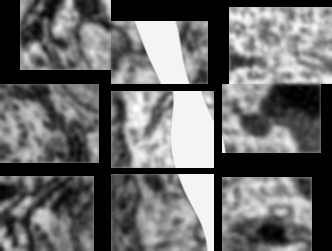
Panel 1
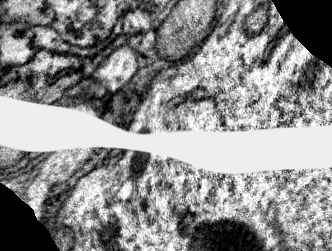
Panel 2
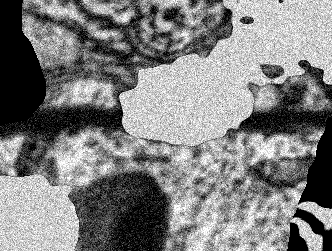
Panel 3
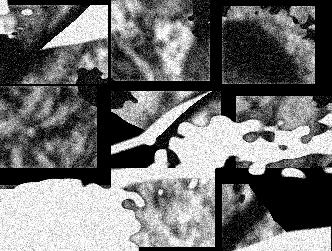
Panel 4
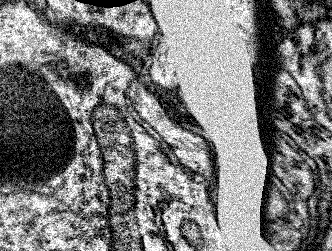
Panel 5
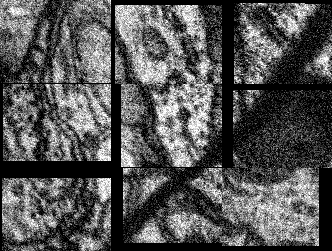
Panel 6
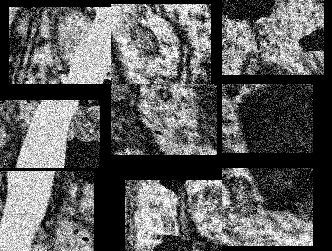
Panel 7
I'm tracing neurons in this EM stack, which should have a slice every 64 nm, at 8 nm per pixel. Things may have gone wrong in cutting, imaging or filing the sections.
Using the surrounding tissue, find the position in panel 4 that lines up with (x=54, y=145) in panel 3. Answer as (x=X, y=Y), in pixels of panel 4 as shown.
(x=146, y=69)

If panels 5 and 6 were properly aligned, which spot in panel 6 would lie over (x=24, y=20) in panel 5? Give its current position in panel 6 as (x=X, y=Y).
(x=268, y=221)

